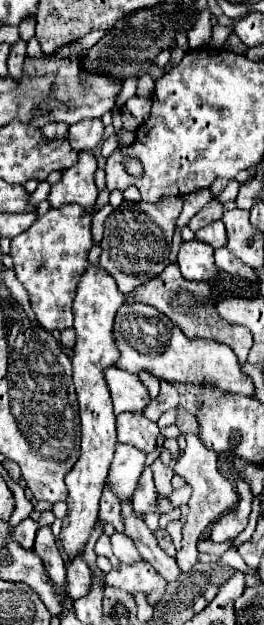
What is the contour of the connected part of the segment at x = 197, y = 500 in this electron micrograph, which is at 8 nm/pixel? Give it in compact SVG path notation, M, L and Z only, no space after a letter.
M187 434L185 438L187 438L187 448L185 448L185 452L181 454L181 458L175 464L175 474L185 478L185 482L193 486L193 494L191 494L191 498L187 502L189 514L185 518L185 524L183 524L183 540L181 540L183 548L175 554L175 560L177 560L177 566L179 566L181 572L189 572L193 568L193 564L199 560L199 552L197 552L195 544L197 544L201 532L211 522L215 522L223 512L229 512L233 508L233 504L235 504L233 486L217 470L217 454L213 454L213 450L201 446L201 440L195 434Z

